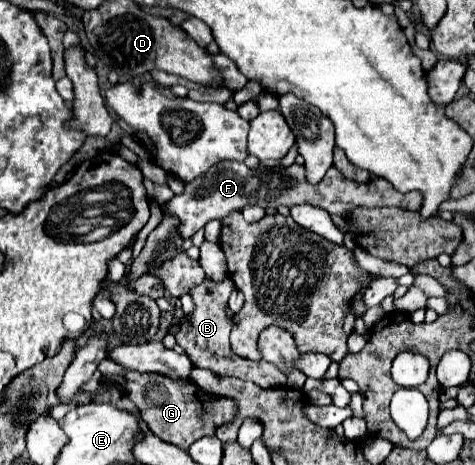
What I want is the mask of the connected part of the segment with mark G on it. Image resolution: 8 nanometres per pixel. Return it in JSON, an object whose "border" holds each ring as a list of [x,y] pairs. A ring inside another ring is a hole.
{"border":[[[139,373],[125,375],[127,397],[139,407],[141,417],[149,429],[163,441],[177,445],[179,449],[189,449],[197,439],[205,435],[215,435],[217,427],[231,423],[239,409],[231,397],[211,397],[191,379],[171,379],[159,373]]]}

